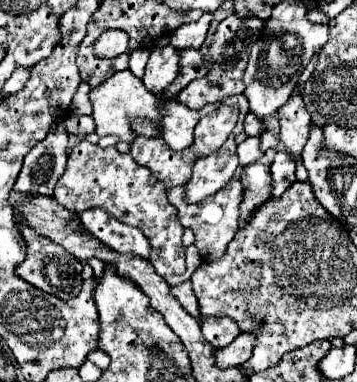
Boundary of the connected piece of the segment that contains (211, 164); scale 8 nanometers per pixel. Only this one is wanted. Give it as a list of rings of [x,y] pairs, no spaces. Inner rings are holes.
[[[243,94],[241,96],[233,96],[231,102],[235,106],[239,106],[239,110],[241,110],[239,122],[237,122],[235,130],[229,134],[227,142],[221,146],[221,150],[197,158],[195,168],[193,168],[193,176],[185,184],[187,202],[201,202],[207,196],[215,194],[217,190],[221,190],[233,178],[235,168],[239,166],[235,136],[243,130],[243,120],[249,114],[249,102],[245,102]]]

